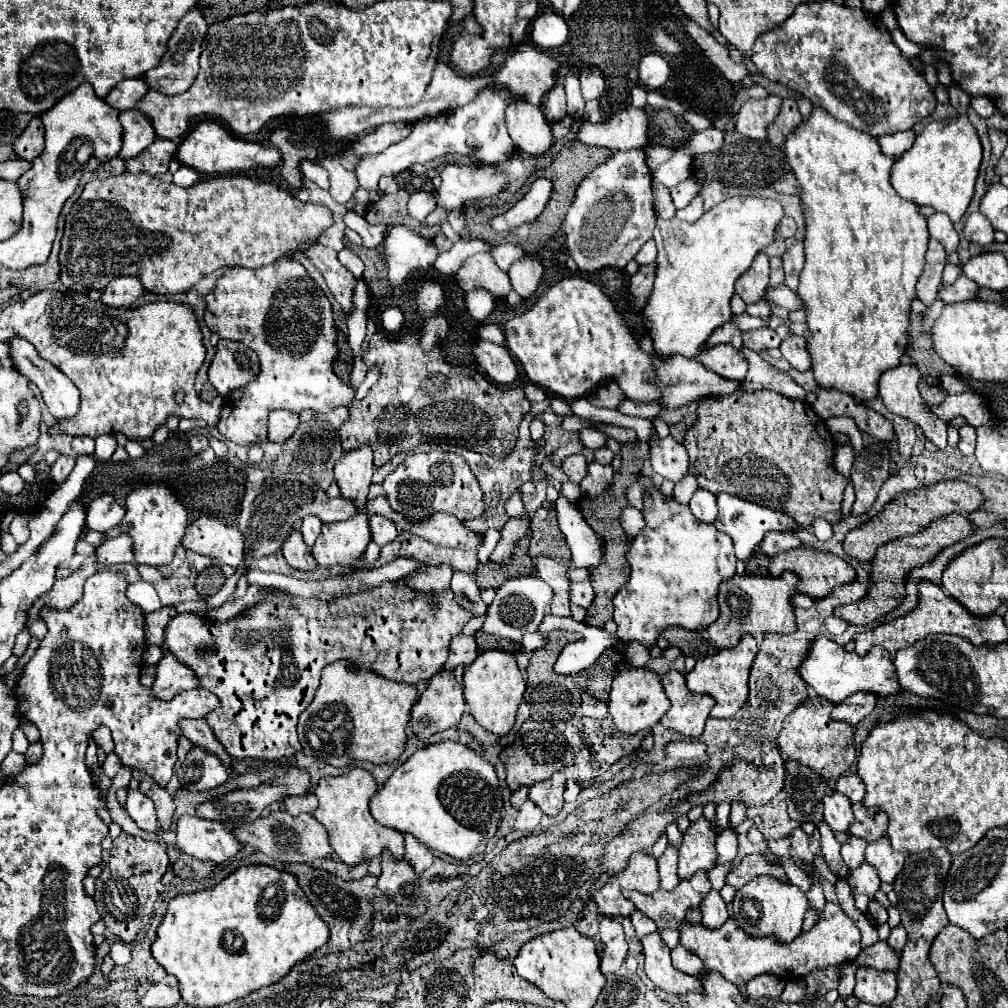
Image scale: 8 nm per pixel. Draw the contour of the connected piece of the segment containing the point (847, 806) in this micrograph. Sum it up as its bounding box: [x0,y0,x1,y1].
[822,792,854,832]

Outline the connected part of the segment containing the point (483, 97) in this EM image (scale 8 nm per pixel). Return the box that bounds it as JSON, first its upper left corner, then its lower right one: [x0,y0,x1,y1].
[356,88,518,192]

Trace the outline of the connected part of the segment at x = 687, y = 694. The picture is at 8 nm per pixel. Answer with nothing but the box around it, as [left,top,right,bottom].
[660,670,714,736]

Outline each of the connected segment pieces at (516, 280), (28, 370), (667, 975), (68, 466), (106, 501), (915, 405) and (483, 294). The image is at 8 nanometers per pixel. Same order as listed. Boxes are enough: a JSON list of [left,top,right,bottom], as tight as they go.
[[508,256,542,300],[6,336,80,418],[642,932,700,994],[50,456,74,484],[88,496,126,532],[878,366,946,450],[464,288,494,322]]

